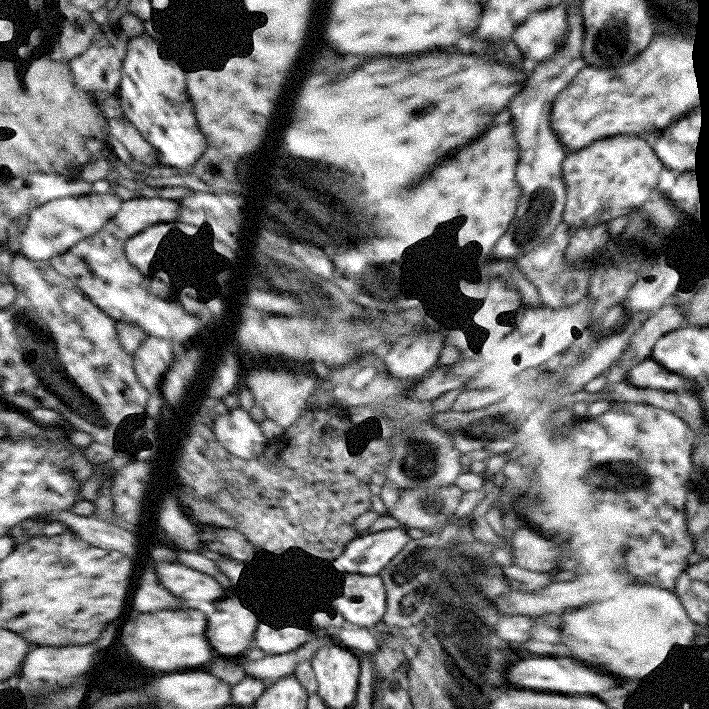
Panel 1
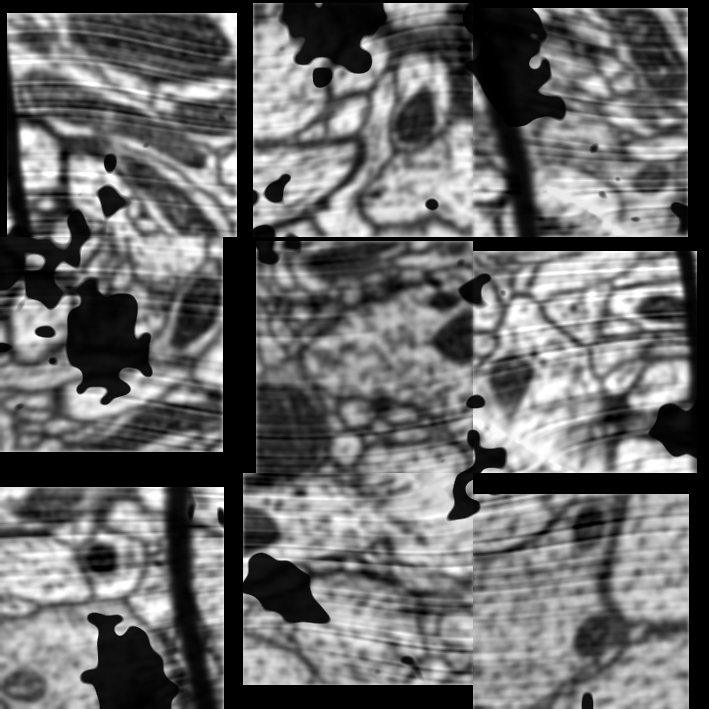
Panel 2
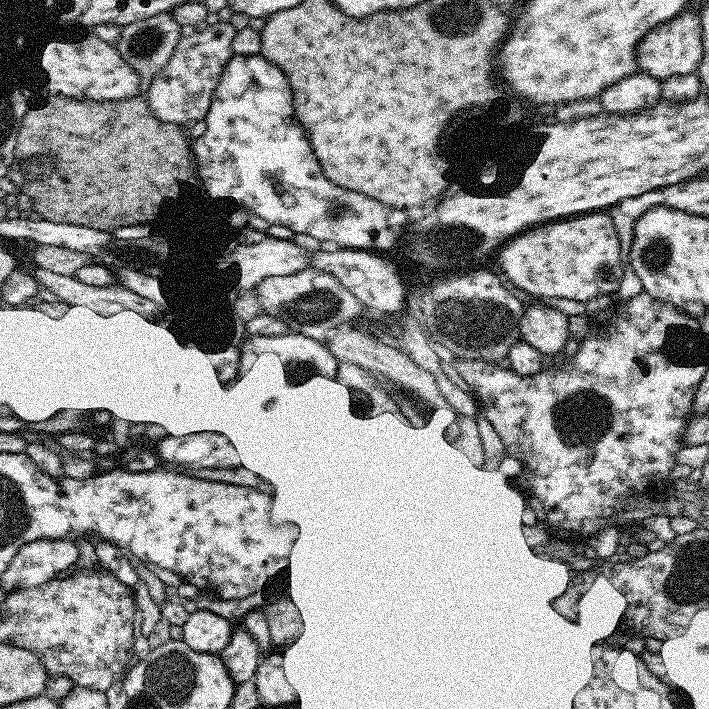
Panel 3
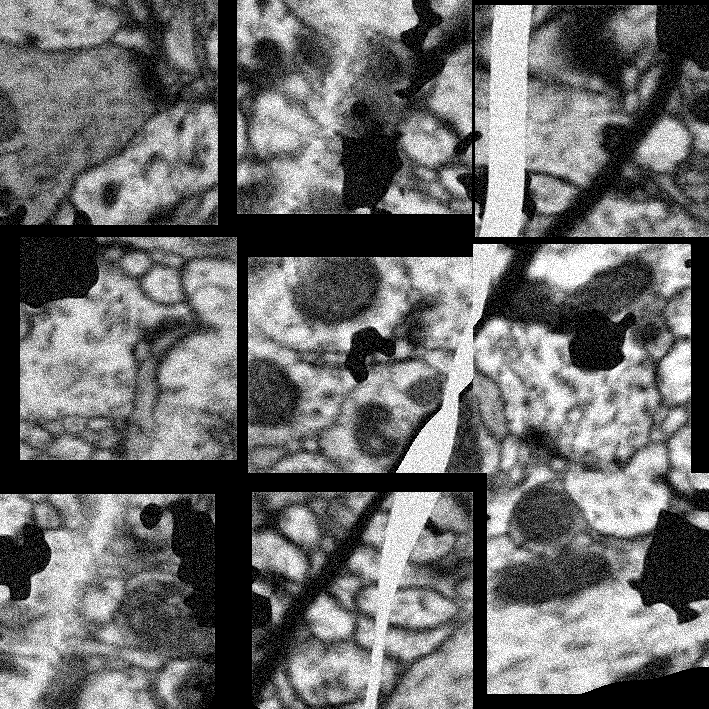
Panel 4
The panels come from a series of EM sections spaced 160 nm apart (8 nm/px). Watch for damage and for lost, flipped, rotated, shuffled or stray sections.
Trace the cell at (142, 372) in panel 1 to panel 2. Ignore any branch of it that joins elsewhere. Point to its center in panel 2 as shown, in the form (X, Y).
(620, 382)

